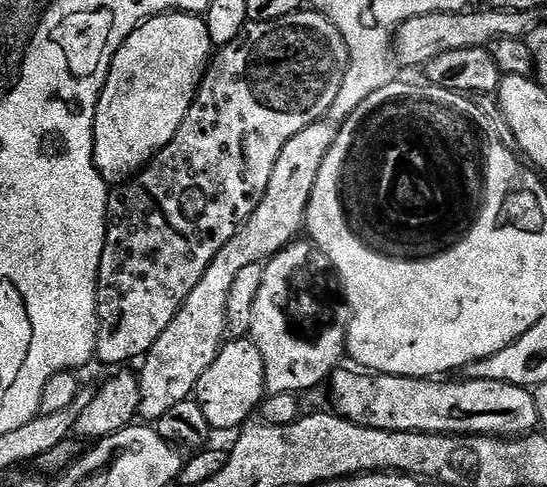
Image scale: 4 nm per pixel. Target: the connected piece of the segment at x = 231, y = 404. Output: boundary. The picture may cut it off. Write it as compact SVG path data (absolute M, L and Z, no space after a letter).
M252 338L233 339L226 342L217 352L215 361L199 377L195 398L203 409L203 417L207 417L210 428L214 432L229 431L240 428L250 422L249 414L260 408L265 398L265 370L263 369L263 353L253 344Z

